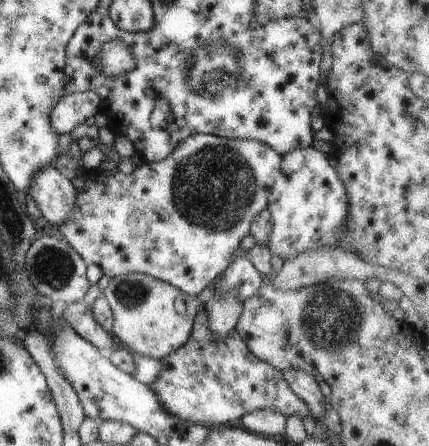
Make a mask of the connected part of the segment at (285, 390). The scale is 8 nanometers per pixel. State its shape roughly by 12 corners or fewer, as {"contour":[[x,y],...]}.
{"contour":[[200,305],[148,385],[210,428],[256,409],[310,413],[283,372],[222,338]]}

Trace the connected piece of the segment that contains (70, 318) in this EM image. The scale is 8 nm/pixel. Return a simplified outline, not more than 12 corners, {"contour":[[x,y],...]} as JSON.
{"contour":[[83,300],[68,303],[63,316],[82,338],[108,354],[113,334],[95,321]]}

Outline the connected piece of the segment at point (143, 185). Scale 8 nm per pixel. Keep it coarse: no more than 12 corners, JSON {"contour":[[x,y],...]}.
{"contour":[[196,134],[85,171],[58,227],[90,265],[199,295],[282,156]]}

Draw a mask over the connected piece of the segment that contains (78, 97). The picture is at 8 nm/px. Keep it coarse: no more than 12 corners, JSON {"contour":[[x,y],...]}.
{"contour":[[94,91],[64,95],[49,114],[53,130],[70,133],[95,116]]}

